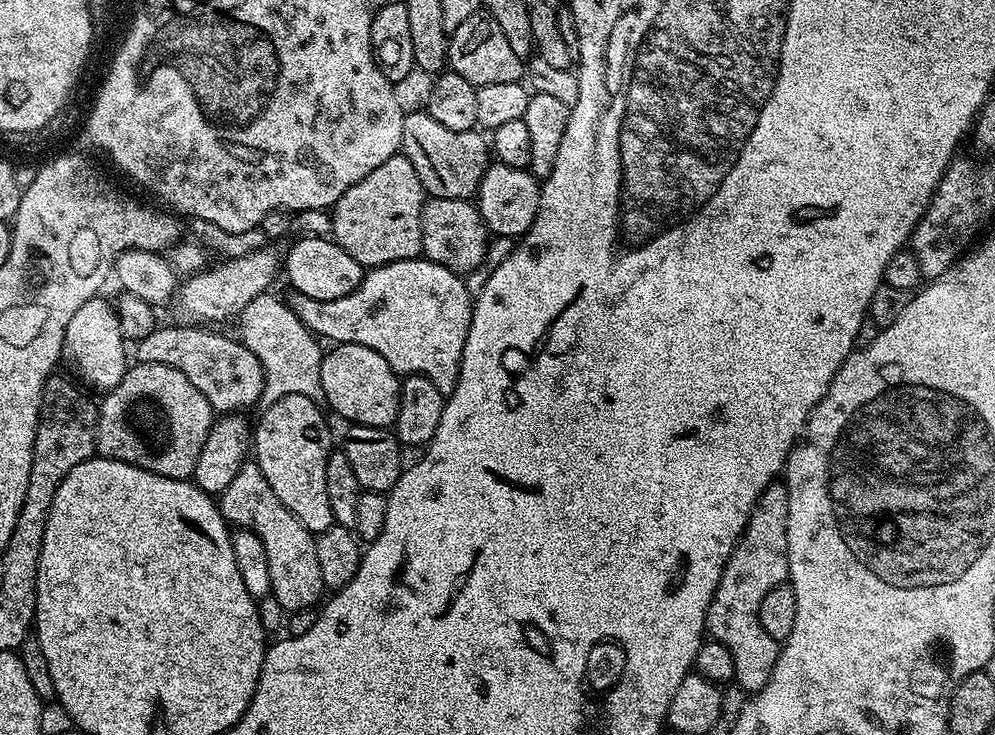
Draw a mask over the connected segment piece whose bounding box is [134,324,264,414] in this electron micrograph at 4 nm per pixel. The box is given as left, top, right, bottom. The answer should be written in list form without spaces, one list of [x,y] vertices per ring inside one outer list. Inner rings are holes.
[[[172,324],[169,328],[157,326],[146,338],[135,341],[135,359],[142,364],[157,364],[158,366],[170,366],[178,370],[178,374],[186,374],[186,378],[210,402],[213,413],[216,414],[240,414],[253,404],[259,405],[260,395],[263,392],[263,370],[258,358],[240,342],[239,339],[231,340],[220,332],[211,332],[208,326],[188,326],[183,328],[180,324]]]

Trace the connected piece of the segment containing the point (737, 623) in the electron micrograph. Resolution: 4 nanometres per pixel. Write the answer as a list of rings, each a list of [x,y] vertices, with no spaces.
[[[773,482],[758,498],[746,530],[722,570],[718,590],[704,619],[707,635],[722,642],[722,646],[734,654],[735,683],[748,694],[760,692],[762,686],[770,682],[770,674],[780,657],[781,641],[770,638],[770,634],[762,630],[762,622],[758,622],[758,606],[762,606],[762,598],[766,598],[774,586],[789,579],[787,521],[788,489],[783,483]]]

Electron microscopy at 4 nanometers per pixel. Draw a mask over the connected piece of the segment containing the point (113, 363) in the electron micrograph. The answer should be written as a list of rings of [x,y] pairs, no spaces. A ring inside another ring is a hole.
[[[99,295],[82,305],[74,318],[70,318],[64,335],[63,363],[68,363],[85,380],[83,383],[89,389],[107,390],[118,386],[130,367],[129,361],[124,361],[126,341],[118,326],[115,307],[104,299],[103,295]]]

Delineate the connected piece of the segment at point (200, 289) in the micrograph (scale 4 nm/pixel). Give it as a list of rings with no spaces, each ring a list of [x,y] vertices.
[[[272,246],[254,250],[245,256],[225,259],[217,268],[207,267],[179,285],[178,301],[180,308],[189,316],[192,322],[212,322],[208,320],[228,320],[239,317],[243,308],[254,298],[267,293],[276,280],[276,272],[281,271],[282,256],[276,253]]]

